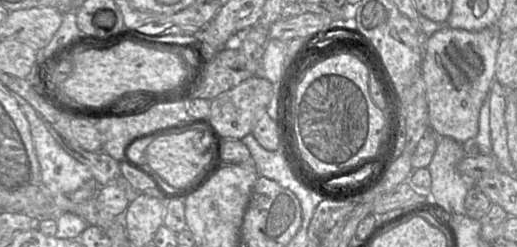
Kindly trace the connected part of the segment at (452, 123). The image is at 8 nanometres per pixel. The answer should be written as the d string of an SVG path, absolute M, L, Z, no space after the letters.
M497 25L478 32L444 28L429 38L423 35L421 76L425 83L429 124L438 137L450 137L465 144L477 136L480 109L495 81L500 39Z

